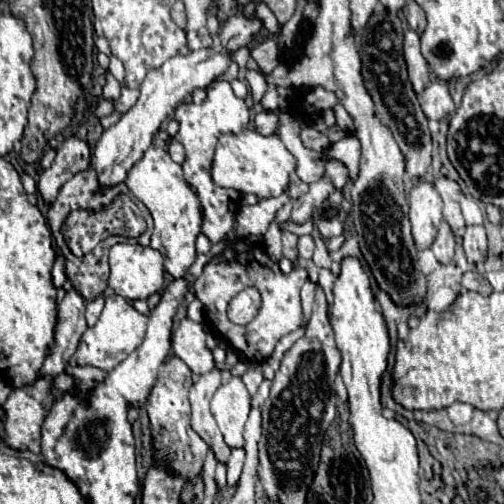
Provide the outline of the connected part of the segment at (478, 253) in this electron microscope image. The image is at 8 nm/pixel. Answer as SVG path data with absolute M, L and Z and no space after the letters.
M467 226L463 232L463 248L469 264L485 262L487 258L487 236L483 226Z

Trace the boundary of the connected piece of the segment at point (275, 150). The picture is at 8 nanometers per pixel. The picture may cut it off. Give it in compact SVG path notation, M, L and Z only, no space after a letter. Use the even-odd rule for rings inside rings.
M245 130L241 134L223 134L217 142L215 160L213 160L213 182L223 188L235 188L239 192L249 192L259 198L281 196L289 186L289 174L295 170L295 156L285 144L275 136L261 136L255 130ZM287 156L287 158L285 158ZM287 160L287 162L285 162Z

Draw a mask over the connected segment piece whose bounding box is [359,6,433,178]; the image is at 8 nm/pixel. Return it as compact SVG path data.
M377 6L373 16L369 18L367 28L361 32L359 40L359 54L361 54L361 76L375 102L375 112L379 114L381 122L391 130L395 142L399 144L405 170L411 178L423 178L431 166L431 134L427 128L427 118L417 102L417 96L411 88L405 58L403 58L403 26L397 14L387 12L383 6Z

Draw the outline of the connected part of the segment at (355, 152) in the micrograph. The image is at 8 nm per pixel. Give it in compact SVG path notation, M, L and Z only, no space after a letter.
M347 134L339 142L333 142L325 152L325 158L343 162L343 166L347 166L351 180L355 180L359 174L359 156L361 156L361 144L355 138L355 134Z

